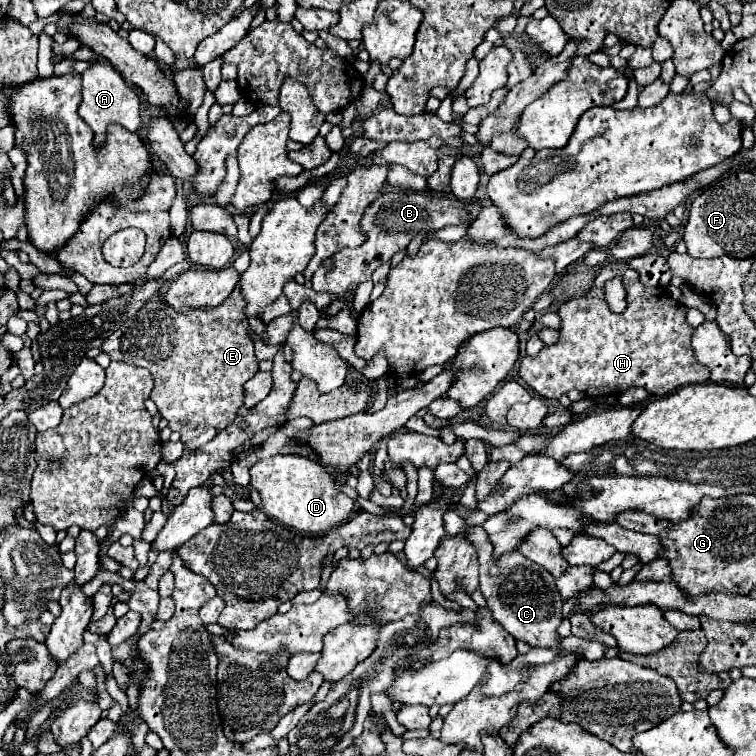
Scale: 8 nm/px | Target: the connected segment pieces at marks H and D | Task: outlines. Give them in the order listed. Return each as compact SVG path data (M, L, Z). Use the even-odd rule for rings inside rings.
M609 263L605 265L599 275L595 277L593 289L585 297L571 299L559 307L561 315L561 335L555 345L543 347L539 355L529 357L525 355L521 359L519 367L519 377L535 389L541 397L545 399L559 399L563 393L571 389L579 389L583 395L595 399L601 395L621 395L629 387L643 387L651 395L665 397L673 393L675 389L691 383L707 383L709 381L709 371L701 363L697 363L691 347L691 335L695 329L687 323L687 307L679 301L675 301L667 289L661 287L647 287L641 283L639 273L627 263ZM615 275L623 277L623 287L627 293L627 307L623 313L613 313L605 301L605 283L613 279Z
M275 455L257 461L251 467L251 485L259 491L263 509L269 517L303 531L305 535L329 531L347 521L353 511L353 501L335 489L327 471L319 463L301 455Z

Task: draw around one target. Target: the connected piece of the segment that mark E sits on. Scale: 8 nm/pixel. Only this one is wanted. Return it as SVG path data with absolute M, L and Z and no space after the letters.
M235 287L235 291L219 307L175 311L165 301L149 299L145 307L139 309L139 315L127 319L117 331L103 339L101 349L111 359L141 365L153 373L155 389L151 393L151 399L159 407L161 417L169 421L171 431L181 433L181 443L185 445L185 449L199 449L237 417L237 409L243 405L243 385L259 371L253 337L249 335L243 307L245 301L239 293L239 287Z

